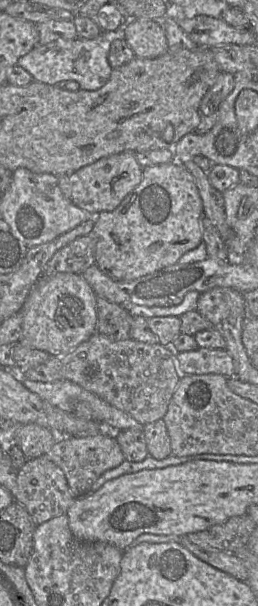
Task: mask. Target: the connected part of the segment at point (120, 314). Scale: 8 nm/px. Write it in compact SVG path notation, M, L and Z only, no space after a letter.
M97 297L96 313L96 332L114 341L130 338L133 316L122 305Z

